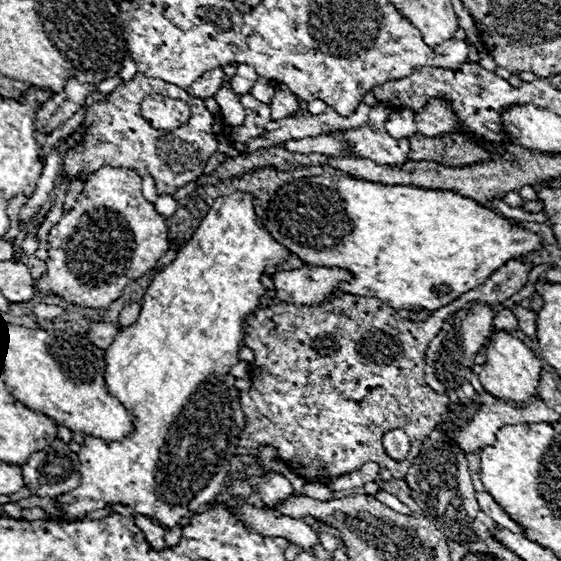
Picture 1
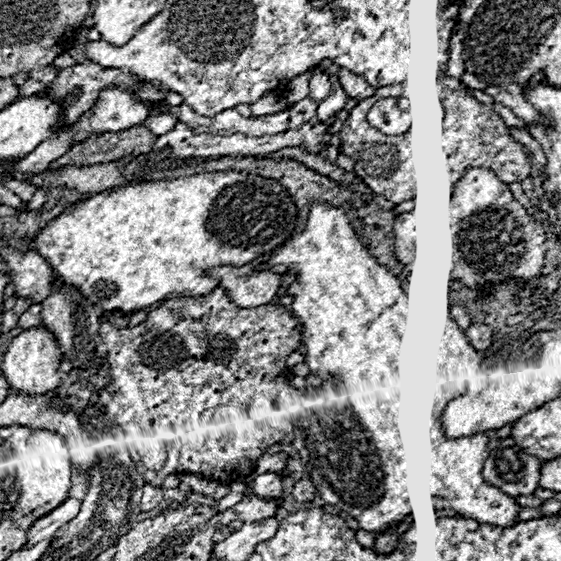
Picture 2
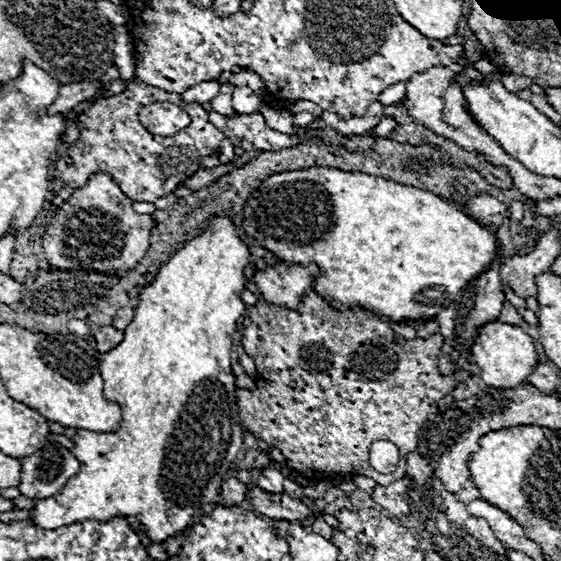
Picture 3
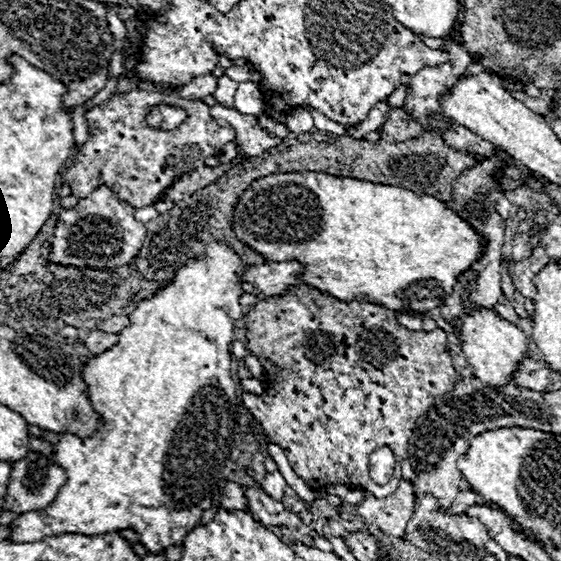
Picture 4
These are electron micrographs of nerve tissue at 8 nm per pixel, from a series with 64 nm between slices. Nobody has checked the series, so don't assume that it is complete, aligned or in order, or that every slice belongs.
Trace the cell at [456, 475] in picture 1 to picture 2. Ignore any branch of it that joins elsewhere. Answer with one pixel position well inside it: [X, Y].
[111, 508]

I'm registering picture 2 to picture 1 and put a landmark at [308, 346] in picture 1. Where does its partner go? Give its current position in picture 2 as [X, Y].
[237, 348]

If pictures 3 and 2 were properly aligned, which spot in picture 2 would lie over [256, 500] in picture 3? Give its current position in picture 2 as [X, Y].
[285, 502]

